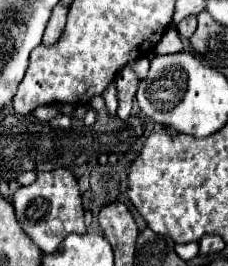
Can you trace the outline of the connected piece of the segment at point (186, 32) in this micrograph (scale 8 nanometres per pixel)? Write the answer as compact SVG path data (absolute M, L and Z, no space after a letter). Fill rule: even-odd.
M189 16L189 18L185 18L185 20L181 20L181 22L177 24L179 34L185 36L185 38L189 38L189 36L195 32L195 28L197 28L197 20L195 20L195 16Z

